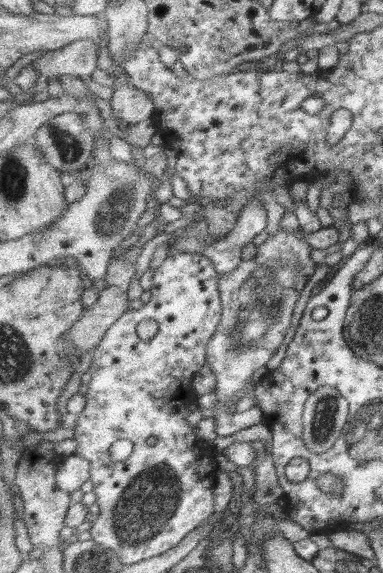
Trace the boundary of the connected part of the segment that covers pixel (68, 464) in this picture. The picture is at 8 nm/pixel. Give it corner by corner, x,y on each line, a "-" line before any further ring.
75,454
65,456
62,460
56,483
62,491
74,493
91,479
91,463
85,457

